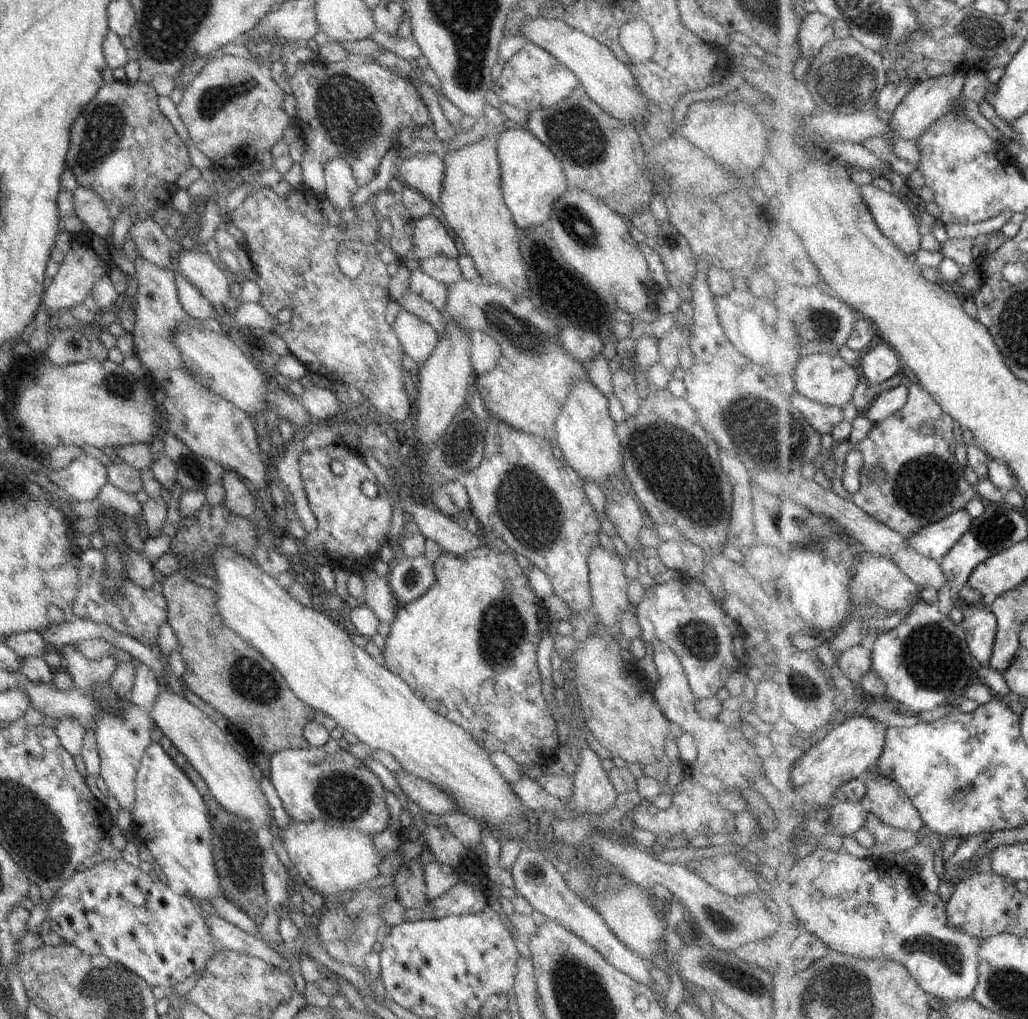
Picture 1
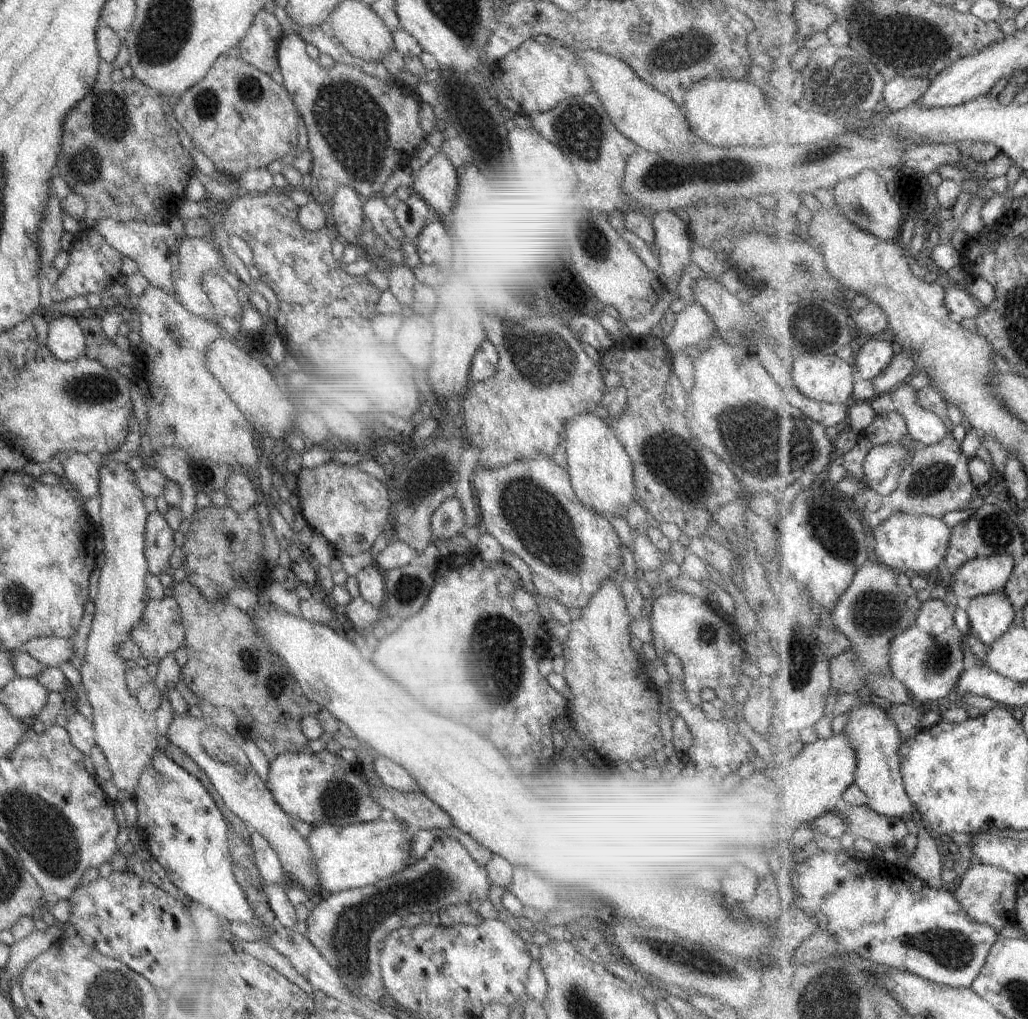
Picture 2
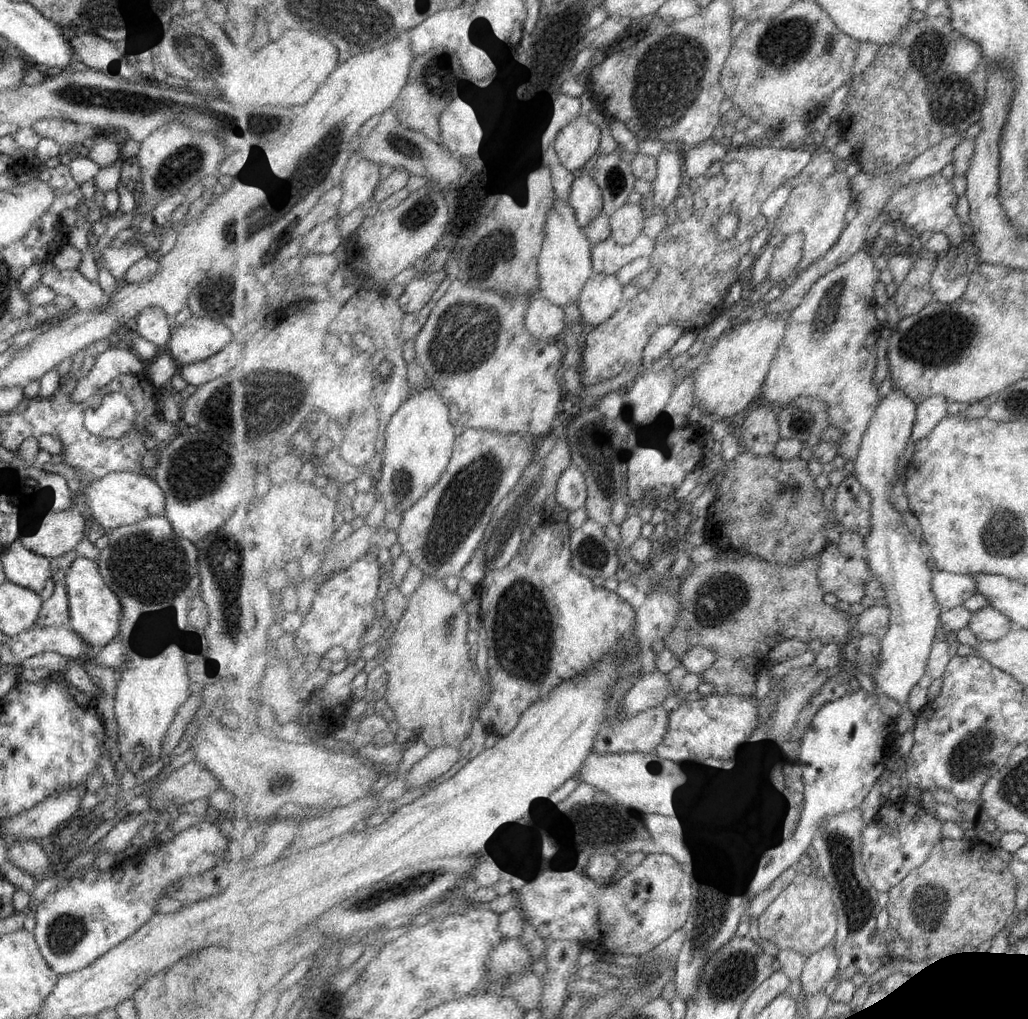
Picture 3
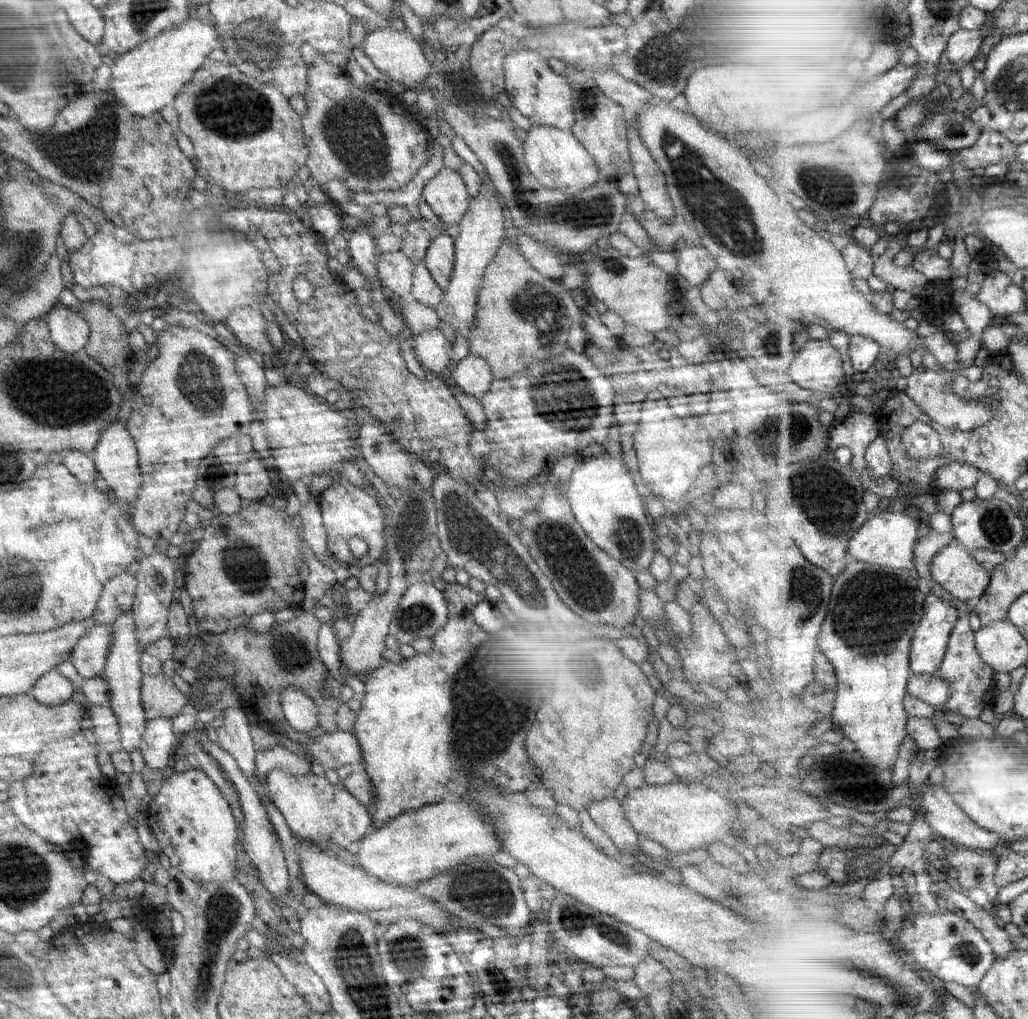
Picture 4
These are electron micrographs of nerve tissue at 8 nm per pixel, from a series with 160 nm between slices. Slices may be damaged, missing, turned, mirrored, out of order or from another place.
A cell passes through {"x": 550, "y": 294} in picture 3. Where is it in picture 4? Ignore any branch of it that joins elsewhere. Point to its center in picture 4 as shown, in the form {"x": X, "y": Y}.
{"x": 481, "y": 230}

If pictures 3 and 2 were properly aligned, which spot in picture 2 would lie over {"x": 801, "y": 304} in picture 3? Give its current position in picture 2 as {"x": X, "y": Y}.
{"x": 217, "y": 356}

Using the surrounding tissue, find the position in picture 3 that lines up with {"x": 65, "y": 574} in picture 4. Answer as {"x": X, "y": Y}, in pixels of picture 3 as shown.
{"x": 951, "y": 515}

